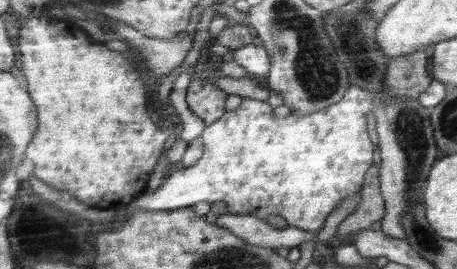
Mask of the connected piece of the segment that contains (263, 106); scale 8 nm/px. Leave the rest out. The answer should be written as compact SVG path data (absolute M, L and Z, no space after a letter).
M349 86L336 103L308 115L287 115L274 118L268 101L243 98L240 106L225 112L214 123L205 127L203 156L188 168L179 168L168 174L161 186L151 194L141 194L130 202L123 213L127 218L138 209L174 210L192 207L198 202L224 202L230 214L252 215L266 220L270 214L278 214L290 227L305 231L318 231L336 207L362 188L370 164L374 146L368 135L367 114L372 110L372 97L366 91Z

